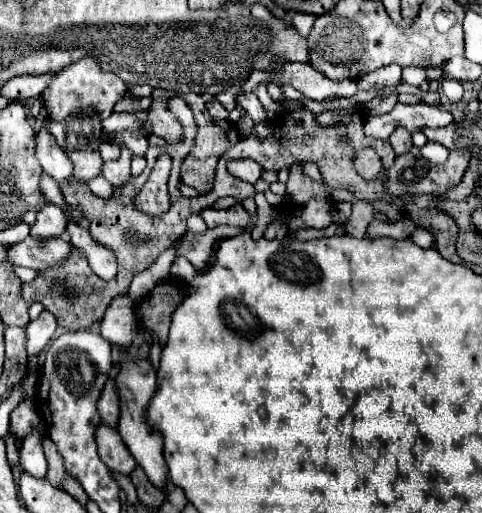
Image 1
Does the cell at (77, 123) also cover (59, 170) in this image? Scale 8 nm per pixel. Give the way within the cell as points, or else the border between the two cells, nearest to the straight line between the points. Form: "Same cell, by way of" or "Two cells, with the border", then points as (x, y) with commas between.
Two cells, with the border (43, 129), (46, 129), (53, 136), (53, 139), (56, 139), (58, 146), (64, 149), (68, 158), (73, 162), (73, 177), (75, 179)

